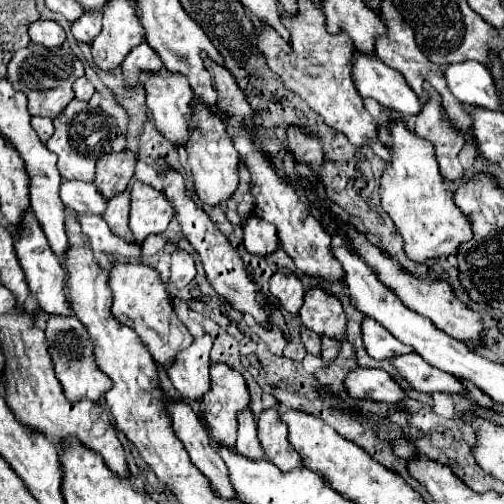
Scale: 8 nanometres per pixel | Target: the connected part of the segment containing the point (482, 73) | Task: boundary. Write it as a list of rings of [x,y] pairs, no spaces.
[[[478,62],[450,64],[444,70],[450,92],[466,106],[488,108],[500,112],[500,90],[490,76],[490,70]]]

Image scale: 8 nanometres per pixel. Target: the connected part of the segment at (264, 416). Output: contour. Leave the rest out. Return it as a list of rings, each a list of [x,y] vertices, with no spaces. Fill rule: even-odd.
[[[276,408],[262,410],[258,420],[258,438],[266,452],[266,458],[280,470],[292,470],[296,466],[302,466],[300,454],[288,442],[286,424],[280,420],[280,412]]]

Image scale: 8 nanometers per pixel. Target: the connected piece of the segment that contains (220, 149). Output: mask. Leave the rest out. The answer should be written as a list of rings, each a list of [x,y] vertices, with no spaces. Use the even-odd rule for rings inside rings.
[[[200,102],[194,104],[192,124],[194,124],[192,126],[192,136],[188,140],[186,150],[188,150],[188,164],[190,164],[192,176],[194,176],[196,194],[204,204],[220,206],[238,188],[240,154],[236,152],[228,132],[224,132],[226,126],[222,124],[222,120],[216,120],[216,116],[212,116],[212,112],[208,112],[208,108],[204,108],[204,104],[200,104]]]

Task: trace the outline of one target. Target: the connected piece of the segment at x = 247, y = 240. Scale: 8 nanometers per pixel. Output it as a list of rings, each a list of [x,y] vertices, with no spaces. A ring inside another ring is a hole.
[[[250,216],[244,224],[244,246],[248,254],[268,256],[278,248],[276,228],[264,222],[260,216]]]

